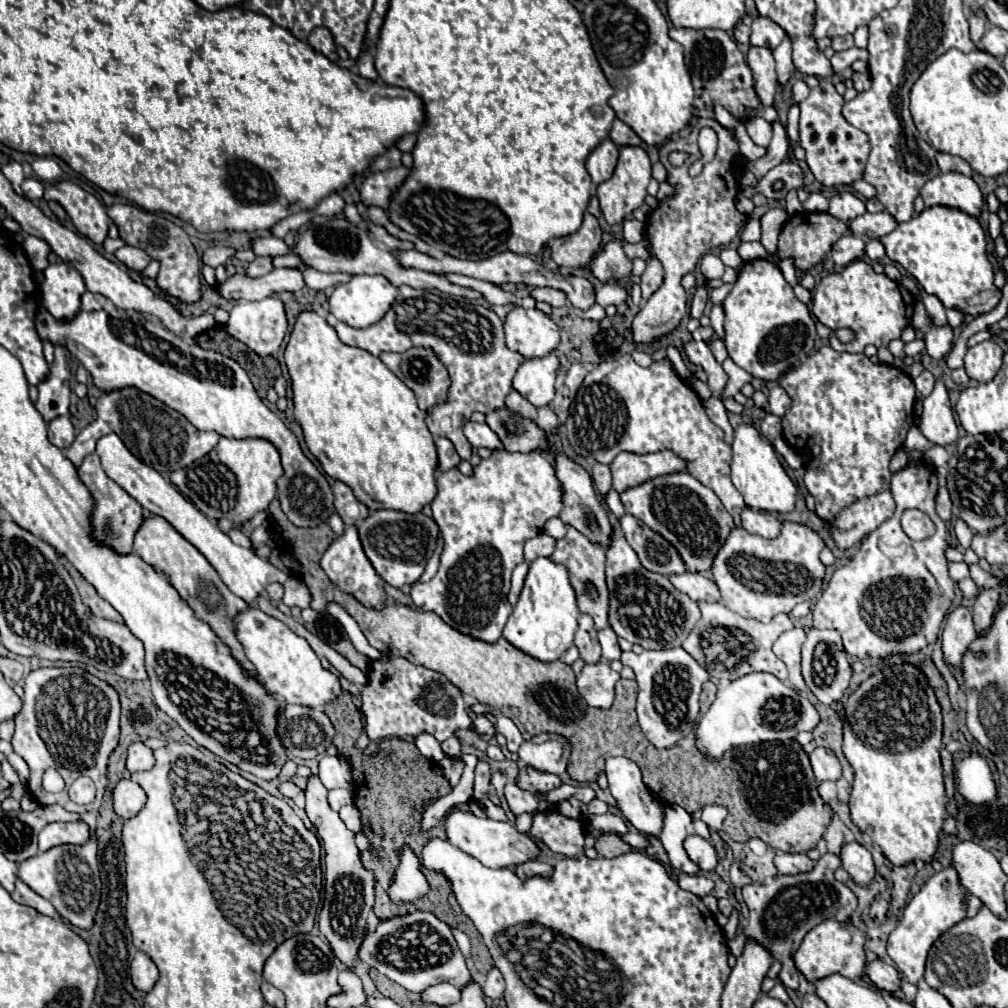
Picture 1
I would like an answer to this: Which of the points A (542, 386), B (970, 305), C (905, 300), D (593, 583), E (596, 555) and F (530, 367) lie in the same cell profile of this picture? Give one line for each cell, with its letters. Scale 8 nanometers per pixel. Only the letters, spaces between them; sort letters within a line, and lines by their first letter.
A F
B
C
D E

